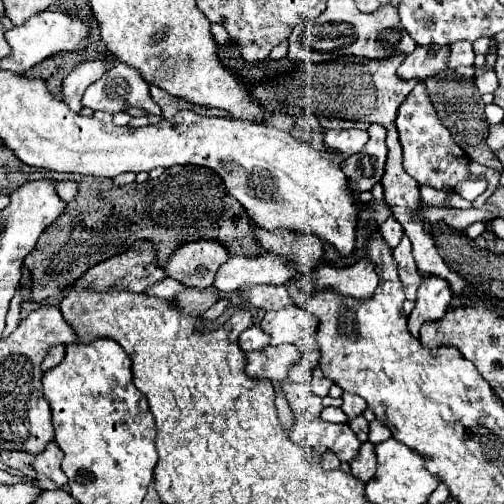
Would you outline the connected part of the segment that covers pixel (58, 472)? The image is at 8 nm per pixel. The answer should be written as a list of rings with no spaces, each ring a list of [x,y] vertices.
[[[49,443],[49,447],[35,457],[35,471],[37,473],[43,473],[45,477],[49,477],[51,481],[55,481],[59,487],[65,487],[67,485],[67,477],[61,469],[61,461],[63,461],[63,451],[57,447],[57,443]]]

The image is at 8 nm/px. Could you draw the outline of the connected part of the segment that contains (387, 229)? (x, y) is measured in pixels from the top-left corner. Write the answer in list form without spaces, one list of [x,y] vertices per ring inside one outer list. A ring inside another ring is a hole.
[[[389,217],[389,219],[379,227],[379,231],[381,231],[381,237],[385,239],[385,243],[389,243],[389,247],[395,247],[395,245],[399,243],[401,235],[403,235],[403,229],[401,229],[401,225],[395,221],[395,217]]]

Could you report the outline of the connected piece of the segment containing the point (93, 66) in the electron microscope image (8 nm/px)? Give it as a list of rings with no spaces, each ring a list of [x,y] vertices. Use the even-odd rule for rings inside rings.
[[[95,59],[95,61],[83,61],[79,67],[75,67],[63,81],[61,93],[63,93],[63,103],[71,109],[71,111],[79,111],[81,105],[81,97],[85,93],[85,89],[95,83],[97,79],[101,79],[101,75],[109,69],[109,65],[103,59]]]

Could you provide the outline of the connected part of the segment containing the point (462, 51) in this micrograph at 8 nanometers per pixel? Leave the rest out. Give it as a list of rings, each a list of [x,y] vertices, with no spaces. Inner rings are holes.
[[[457,41],[451,45],[451,55],[449,55],[449,67],[455,69],[459,65],[473,65],[473,59],[475,59],[475,53],[473,53],[473,47],[469,41]]]

